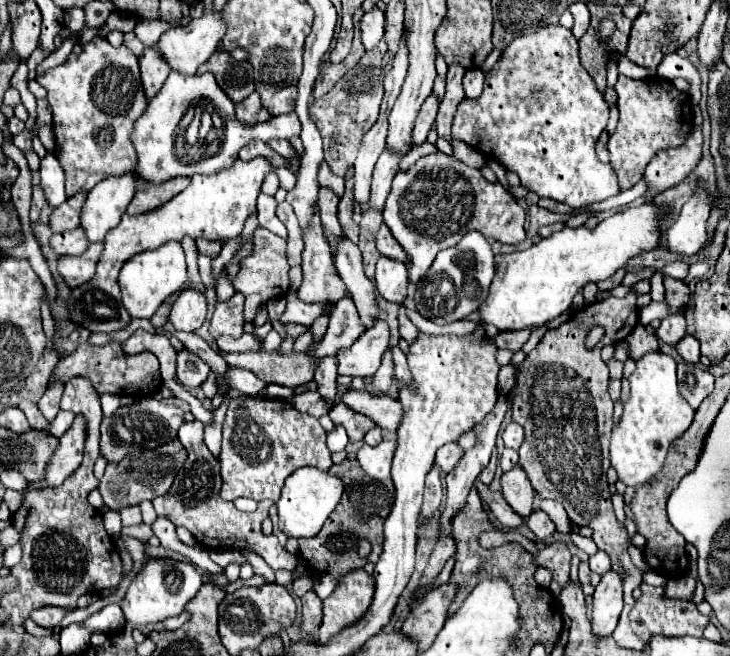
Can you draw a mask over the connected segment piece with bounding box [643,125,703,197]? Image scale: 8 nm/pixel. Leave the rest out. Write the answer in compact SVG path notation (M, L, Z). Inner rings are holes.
M695 125L681 147L665 149L657 153L653 161L649 161L643 175L651 185L647 197L655 197L665 189L675 187L697 167L701 157L703 157L703 129Z

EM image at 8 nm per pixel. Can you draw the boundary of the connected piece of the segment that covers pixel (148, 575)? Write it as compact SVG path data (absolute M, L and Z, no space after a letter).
M147 557L141 563L141 569L135 573L125 599L121 601L121 609L129 623L135 627L147 627L183 613L185 603L199 591L201 585L203 577L193 563L183 563L169 557Z

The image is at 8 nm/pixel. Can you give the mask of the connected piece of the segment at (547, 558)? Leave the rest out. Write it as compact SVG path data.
M551 543L549 547L541 549L541 553L535 557L539 567L549 567L553 571L553 579L565 587L569 583L569 563L571 553L567 551L565 543Z

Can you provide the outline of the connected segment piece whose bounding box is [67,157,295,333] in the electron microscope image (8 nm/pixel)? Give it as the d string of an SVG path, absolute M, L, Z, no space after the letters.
M255 157L249 163L237 159L229 169L219 171L215 175L193 175L191 185L179 195L175 195L171 201L161 205L161 209L153 209L143 215L125 213L121 217L121 223L115 229L111 229L105 237L105 249L97 263L95 277L89 283L73 289L67 301L71 319L93 333L97 331L111 333L125 329L131 323L131 317L123 307L121 289L117 283L121 265L135 253L141 253L145 249L155 249L173 239L181 241L183 235L191 235L193 239L203 237L209 241L241 235L245 221L255 213L255 201L261 191L261 183L269 171L277 171L281 187L285 187L287 191L293 189L295 175L285 169L273 169L265 157Z

